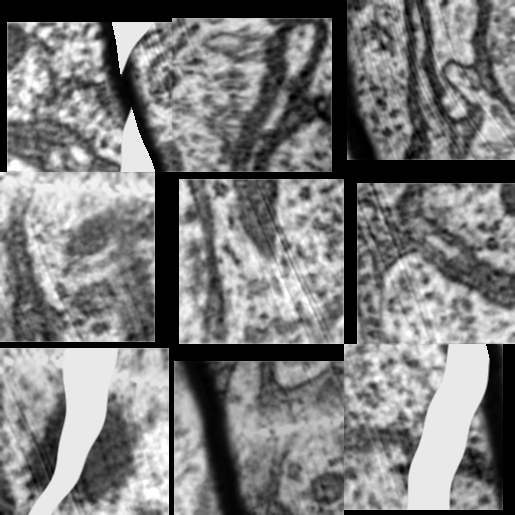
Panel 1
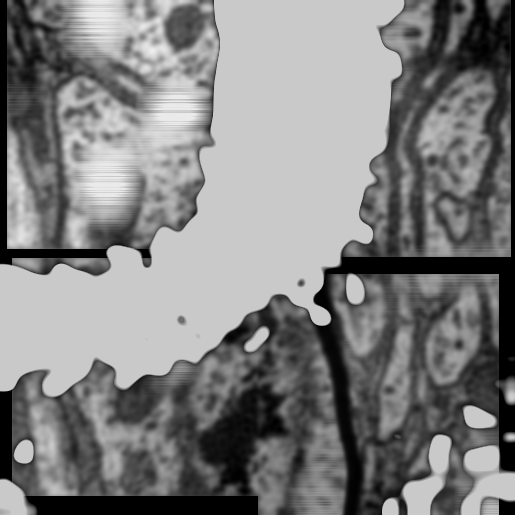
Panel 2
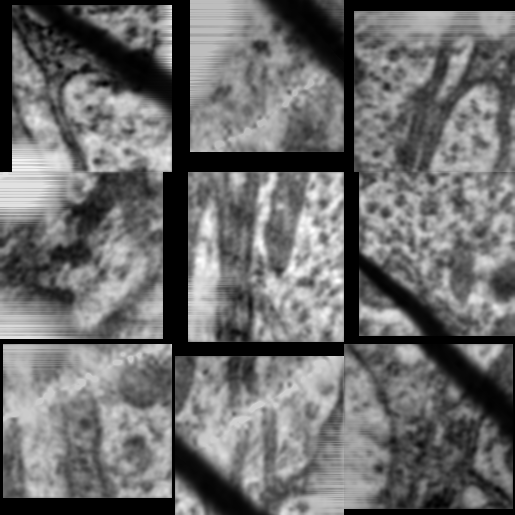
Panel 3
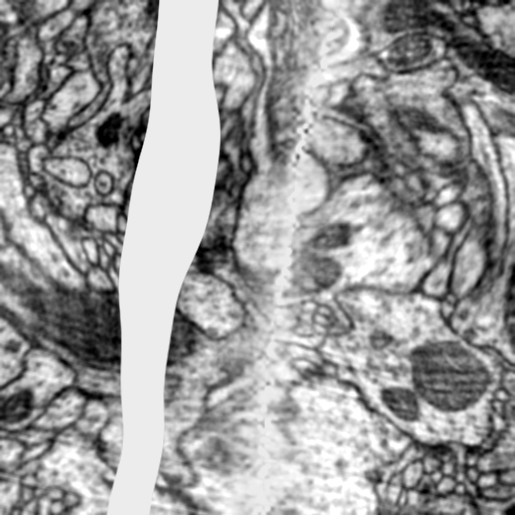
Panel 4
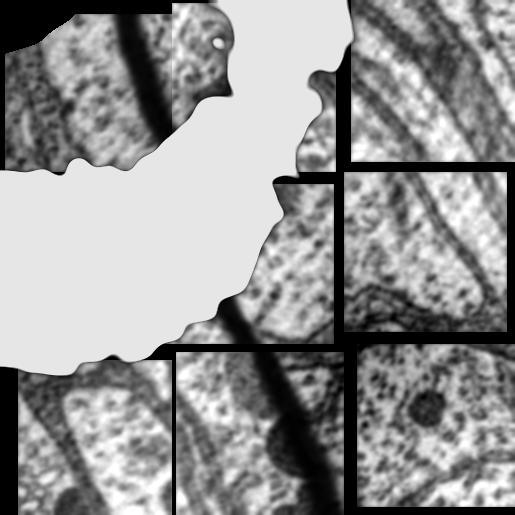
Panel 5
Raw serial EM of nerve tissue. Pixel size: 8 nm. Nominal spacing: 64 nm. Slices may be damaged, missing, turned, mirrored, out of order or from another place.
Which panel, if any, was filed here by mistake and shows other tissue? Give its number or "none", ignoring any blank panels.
4

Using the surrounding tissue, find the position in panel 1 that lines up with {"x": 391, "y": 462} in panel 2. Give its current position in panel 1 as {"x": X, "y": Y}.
{"x": 261, "y": 462}

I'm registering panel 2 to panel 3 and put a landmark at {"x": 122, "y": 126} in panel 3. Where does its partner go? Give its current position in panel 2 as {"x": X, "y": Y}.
{"x": 110, "y": 131}

